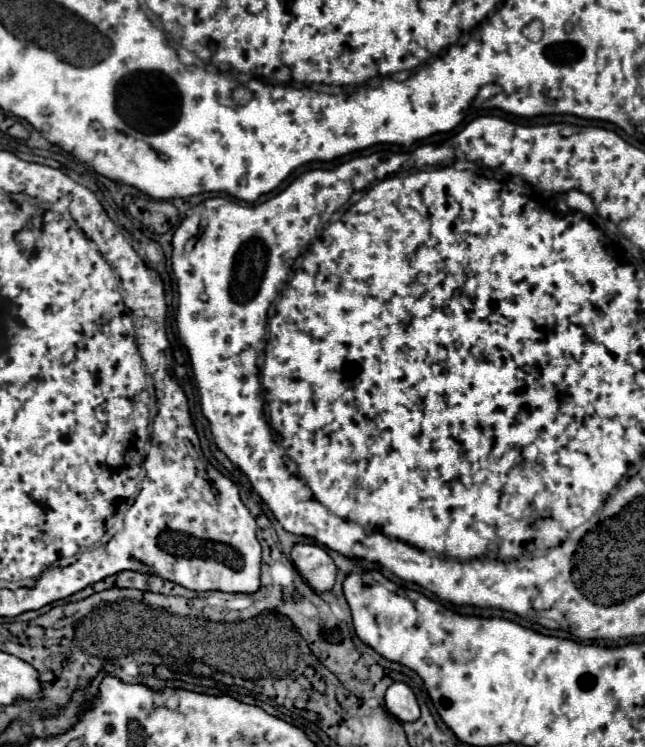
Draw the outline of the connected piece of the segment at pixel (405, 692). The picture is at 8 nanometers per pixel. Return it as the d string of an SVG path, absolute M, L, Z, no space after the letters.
M396 681L386 691L386 709L400 721L416 721L420 717L420 707L410 685Z

